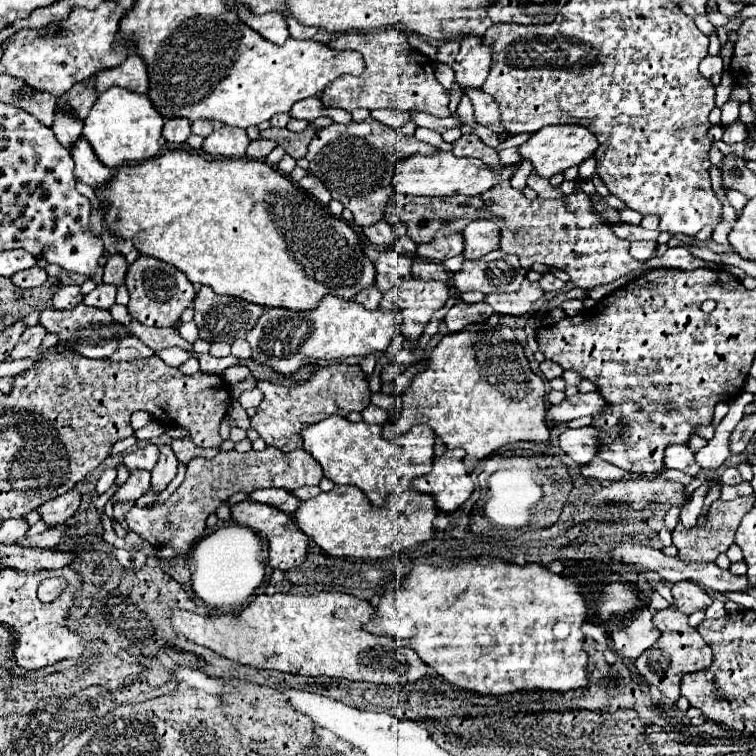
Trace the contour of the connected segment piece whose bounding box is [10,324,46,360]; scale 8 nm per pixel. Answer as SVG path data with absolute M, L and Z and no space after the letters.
M38 324L36 326L30 326L26 328L26 332L20 336L14 352L10 354L12 360L20 360L20 358L34 358L36 356L36 350L40 346L40 342L44 340L46 336L46 330L40 328Z

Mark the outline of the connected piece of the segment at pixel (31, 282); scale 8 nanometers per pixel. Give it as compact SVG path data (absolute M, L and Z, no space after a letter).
M34 266L34 268L28 268L28 270L16 272L10 280L18 288L36 288L36 286L42 286L48 280L48 274L46 274L44 268Z

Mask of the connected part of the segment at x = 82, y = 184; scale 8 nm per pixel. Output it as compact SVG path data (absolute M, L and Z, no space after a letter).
M80 138L78 144L74 144L74 148L70 150L74 162L76 162L76 170L74 170L74 176L76 176L76 188L82 196L86 196L90 200L90 204L98 210L104 210L106 204L98 198L96 190L104 184L110 182L112 178L112 170L104 164L98 162L98 158L94 156L90 144Z

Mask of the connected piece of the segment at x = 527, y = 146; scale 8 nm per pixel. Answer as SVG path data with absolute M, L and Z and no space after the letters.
M550 126L542 128L538 134L532 134L520 148L522 160L528 160L536 174L542 178L552 178L554 174L562 174L572 166L580 166L586 158L590 158L598 148L598 140L592 136L588 128L580 126Z

